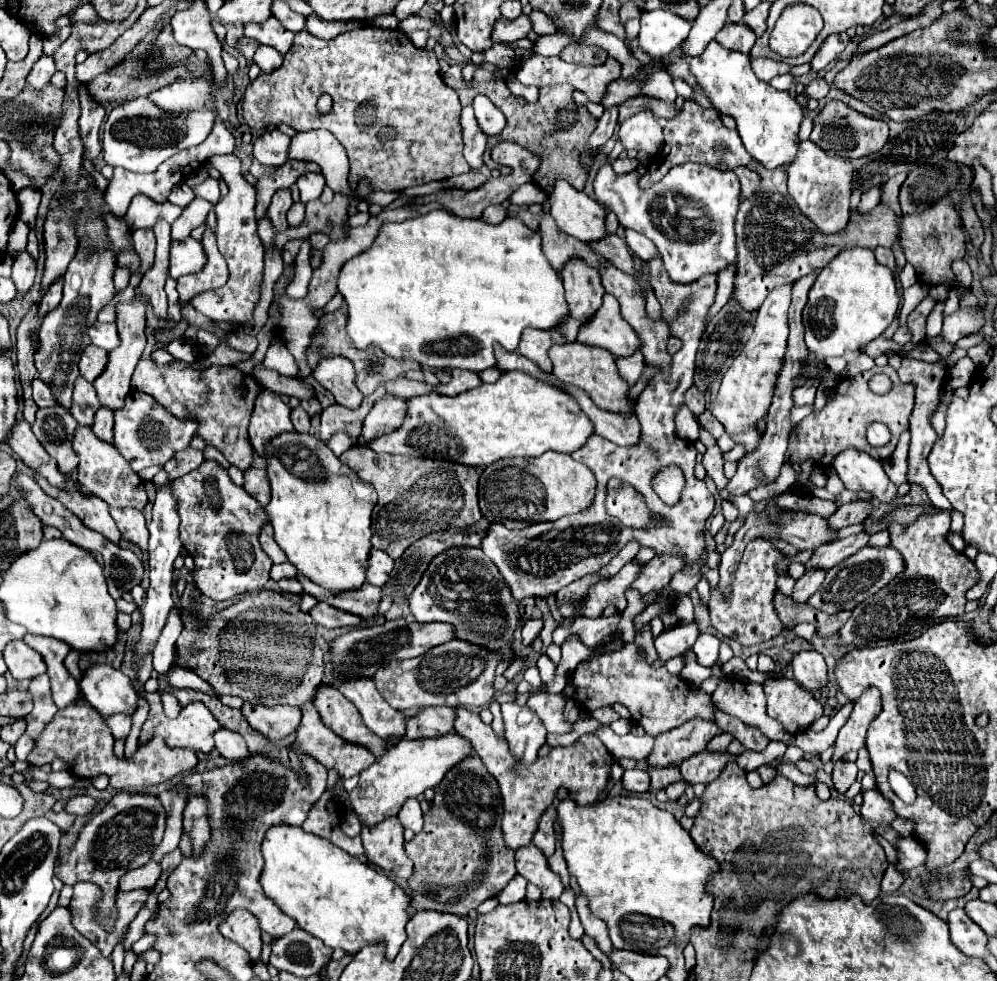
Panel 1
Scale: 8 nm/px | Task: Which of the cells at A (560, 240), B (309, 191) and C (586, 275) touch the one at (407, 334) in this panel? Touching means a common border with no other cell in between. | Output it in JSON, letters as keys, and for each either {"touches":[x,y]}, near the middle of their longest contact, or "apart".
{"A":{"touches":[544,254]},"B":"apart","C":{"touches":[563,292]}}

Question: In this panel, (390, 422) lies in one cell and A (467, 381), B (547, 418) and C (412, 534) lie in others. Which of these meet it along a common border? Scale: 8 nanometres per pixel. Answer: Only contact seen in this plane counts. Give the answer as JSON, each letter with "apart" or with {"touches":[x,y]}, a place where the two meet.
{"A":"apart","B":{"touches":[393,429]},"C":{"touches":[362,447]}}

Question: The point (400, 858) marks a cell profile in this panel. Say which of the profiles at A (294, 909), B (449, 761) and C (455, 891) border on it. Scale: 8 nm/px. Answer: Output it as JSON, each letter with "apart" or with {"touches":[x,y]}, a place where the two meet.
{"A":{"touches":[382,871]},"B":{"touches":[379,821]},"C":{"touches":[410,859]}}

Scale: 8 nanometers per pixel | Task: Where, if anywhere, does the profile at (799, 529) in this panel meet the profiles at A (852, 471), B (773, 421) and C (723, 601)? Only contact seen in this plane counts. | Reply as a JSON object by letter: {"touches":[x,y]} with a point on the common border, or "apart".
{"A":"apart","B":{"touches":[736,494]},"C":{"touches":[737,563]}}

